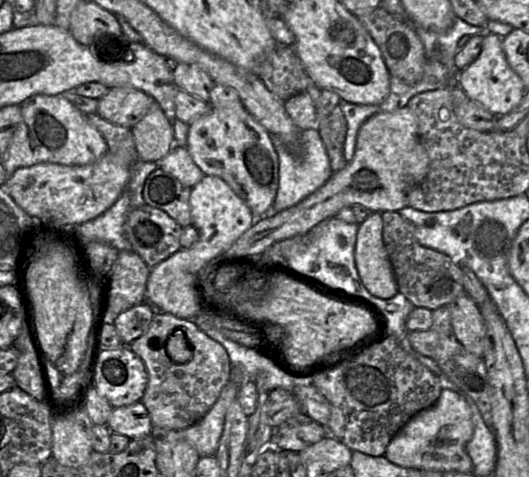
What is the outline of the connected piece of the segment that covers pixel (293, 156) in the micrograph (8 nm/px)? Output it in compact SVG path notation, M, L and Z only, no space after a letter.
M316 128L301 131L299 151L290 151L278 136L271 135L271 140L279 161L278 190L272 207L264 216L272 216L296 205L323 186L333 174L328 154Z

